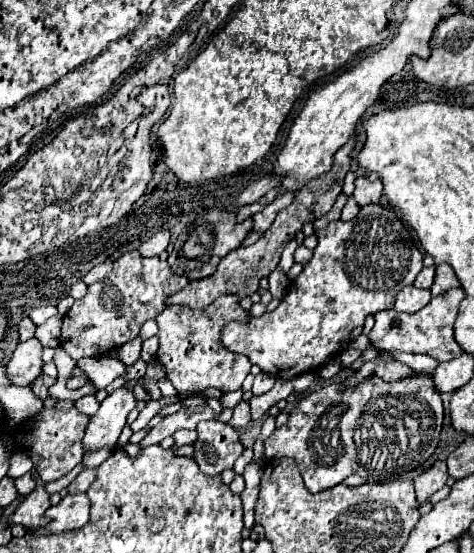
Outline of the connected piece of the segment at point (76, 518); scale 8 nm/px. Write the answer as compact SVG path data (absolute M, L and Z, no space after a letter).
M75 493L75 495L65 495L59 505L53 505L47 511L47 517L51 523L45 529L29 529L29 533L45 535L45 533L61 533L69 529L79 529L89 521L89 497L87 493Z

